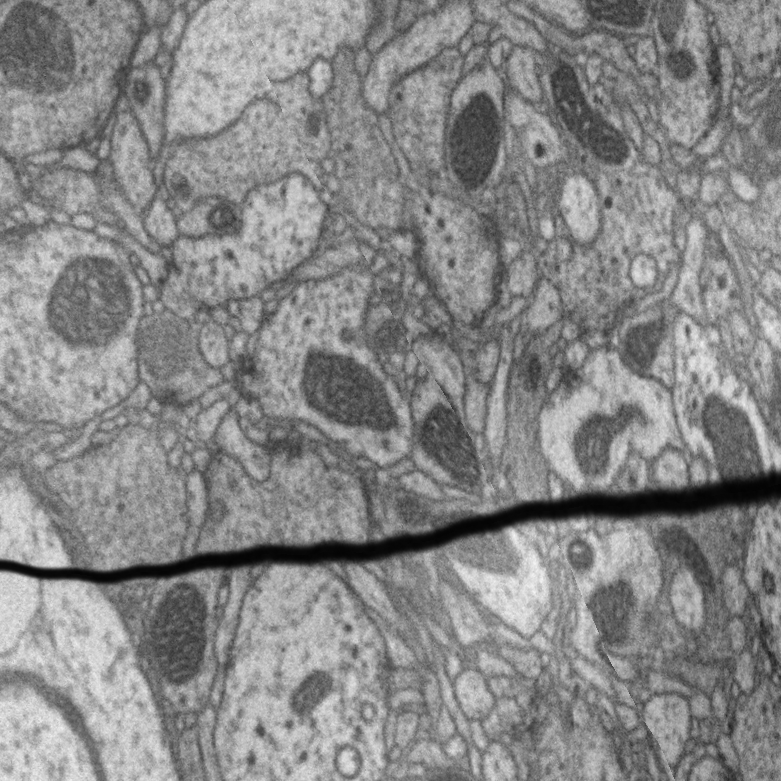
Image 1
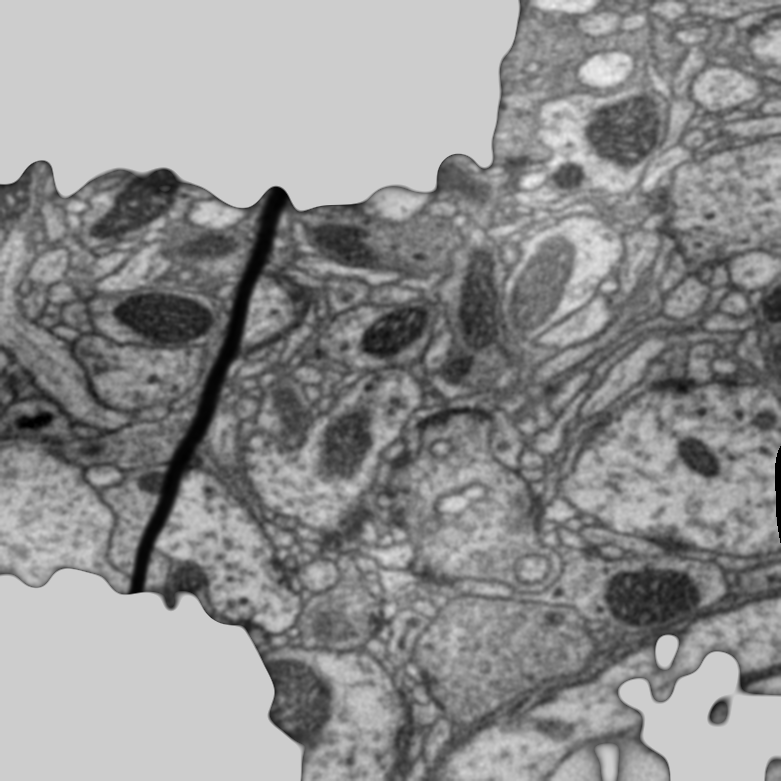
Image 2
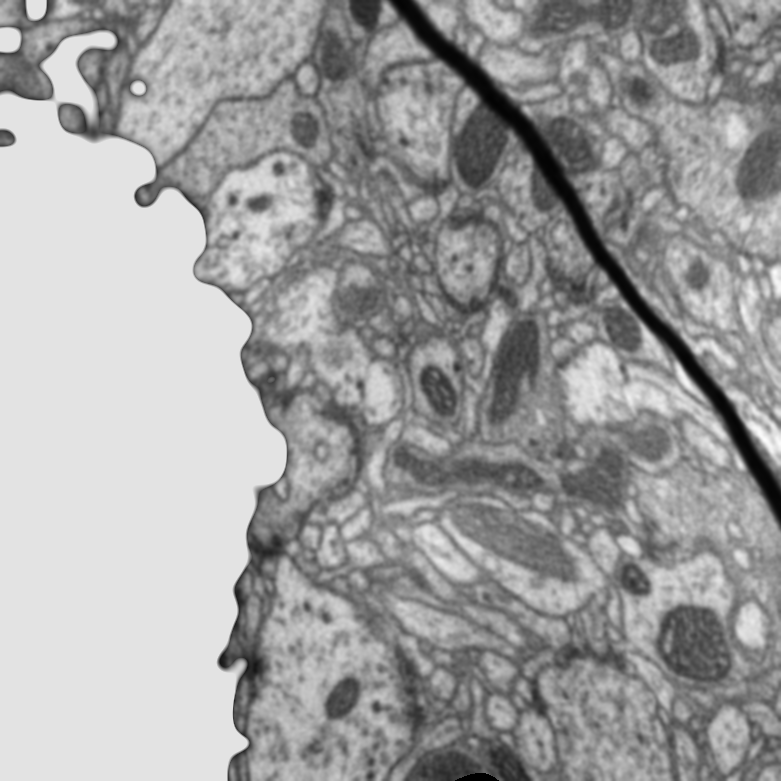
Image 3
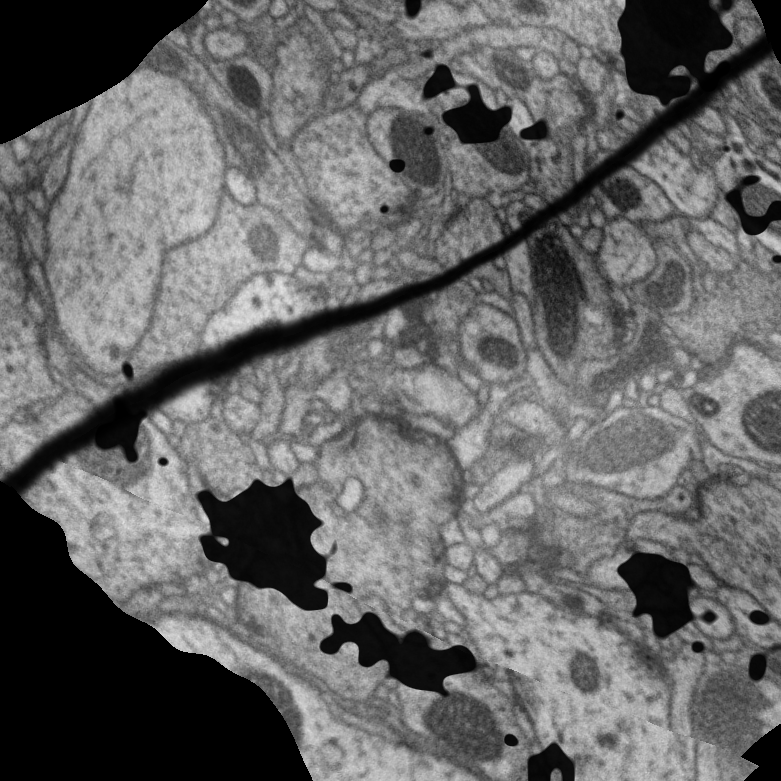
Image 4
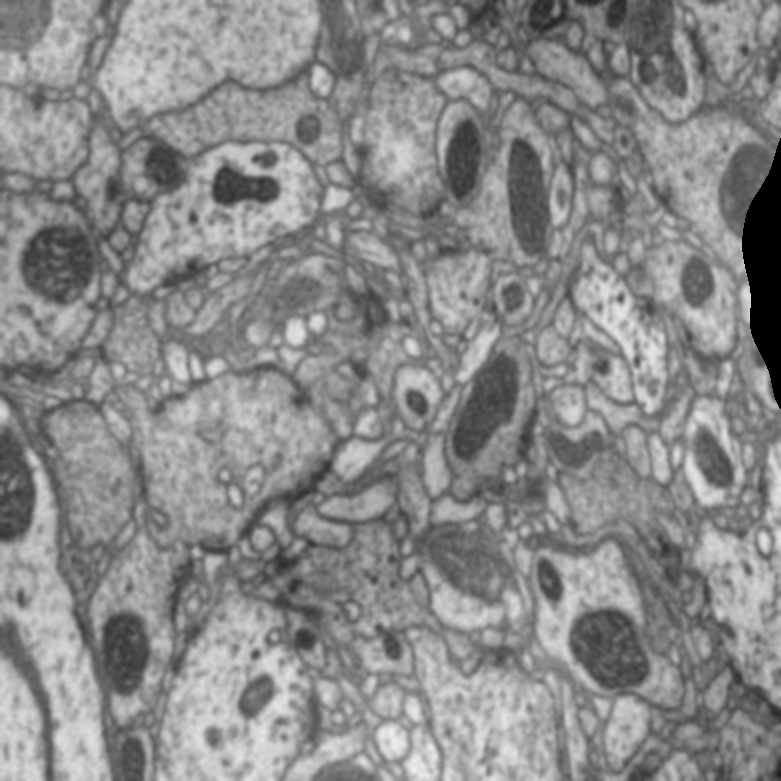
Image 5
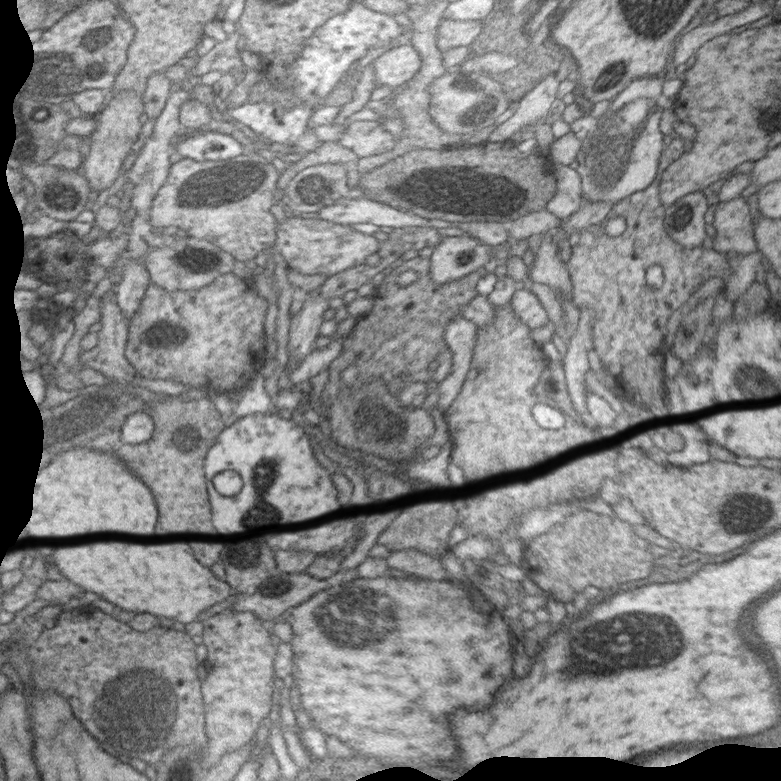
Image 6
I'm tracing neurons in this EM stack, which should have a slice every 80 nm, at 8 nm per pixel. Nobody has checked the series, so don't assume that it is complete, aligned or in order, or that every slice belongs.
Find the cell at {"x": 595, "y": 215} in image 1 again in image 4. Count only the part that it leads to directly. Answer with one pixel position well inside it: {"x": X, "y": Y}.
{"x": 519, "y": 120}

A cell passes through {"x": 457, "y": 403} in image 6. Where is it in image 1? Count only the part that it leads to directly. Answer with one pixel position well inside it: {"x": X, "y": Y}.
{"x": 319, "y": 504}

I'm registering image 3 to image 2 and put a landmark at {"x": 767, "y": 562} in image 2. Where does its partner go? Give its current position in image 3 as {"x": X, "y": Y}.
{"x": 238, "y": 770}

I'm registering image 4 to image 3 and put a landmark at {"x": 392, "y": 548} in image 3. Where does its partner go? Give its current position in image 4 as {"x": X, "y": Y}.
{"x": 535, "y": 527}

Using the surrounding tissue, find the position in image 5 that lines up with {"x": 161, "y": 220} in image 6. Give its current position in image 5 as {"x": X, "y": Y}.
{"x": 502, "y": 120}

